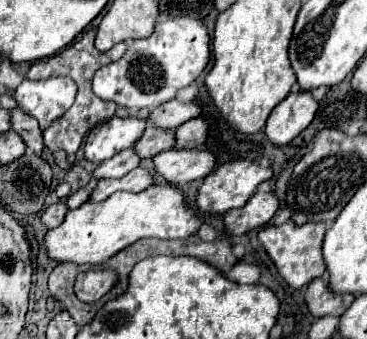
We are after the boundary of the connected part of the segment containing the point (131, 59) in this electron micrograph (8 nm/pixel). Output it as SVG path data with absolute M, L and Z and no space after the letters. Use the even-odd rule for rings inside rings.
M168 19L156 25L148 39L134 41L124 57L96 71L92 91L126 109L148 109L174 99L178 89L188 87L210 61L206 25L198 19Z

